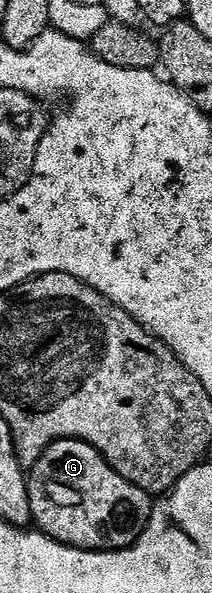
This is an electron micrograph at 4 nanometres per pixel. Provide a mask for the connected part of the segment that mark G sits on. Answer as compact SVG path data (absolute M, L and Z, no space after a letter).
M58 441L48 446L33 469L29 470L28 495L32 503L33 524L41 532L61 545L87 551L130 548L140 539L152 508L151 494L128 483L128 479L121 477L93 447L83 441Z

